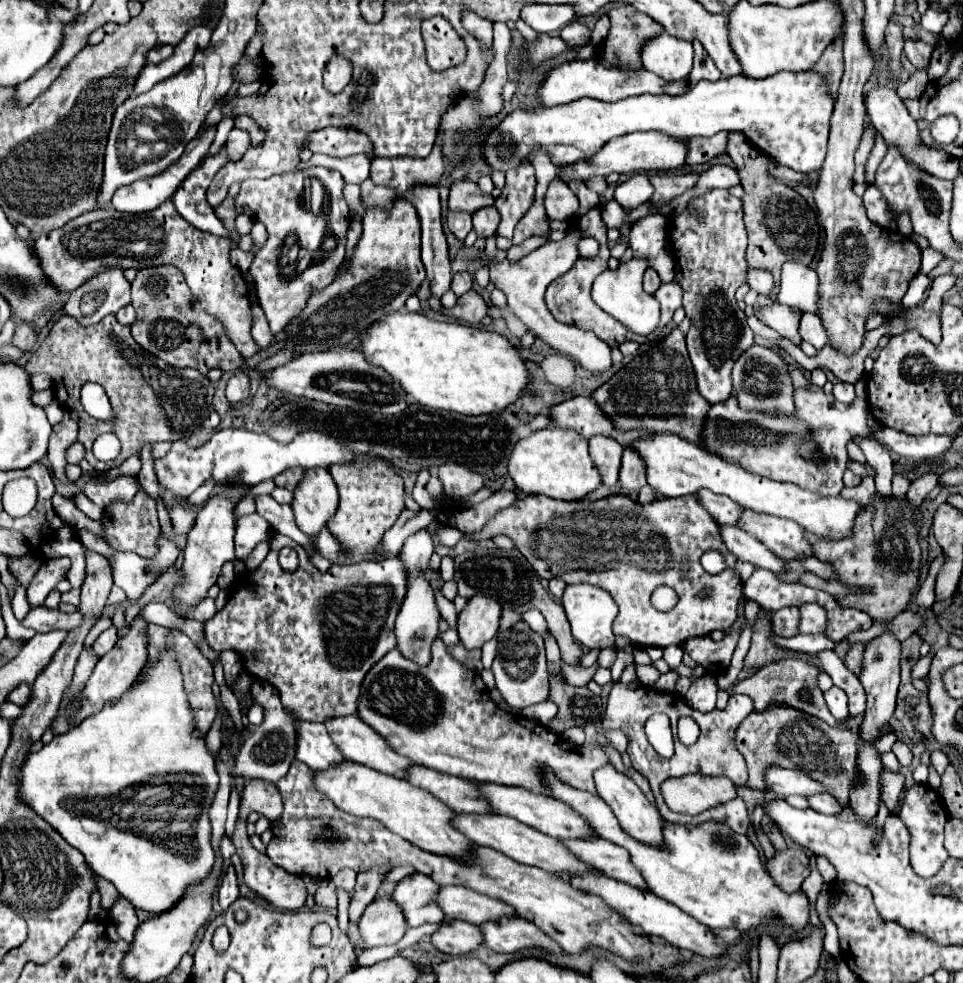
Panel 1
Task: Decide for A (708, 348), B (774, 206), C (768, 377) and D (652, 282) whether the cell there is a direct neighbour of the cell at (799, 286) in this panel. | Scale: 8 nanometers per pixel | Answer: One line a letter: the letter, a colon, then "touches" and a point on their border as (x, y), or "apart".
A: apart
B: touches (792, 261)
C: apart
D: apart

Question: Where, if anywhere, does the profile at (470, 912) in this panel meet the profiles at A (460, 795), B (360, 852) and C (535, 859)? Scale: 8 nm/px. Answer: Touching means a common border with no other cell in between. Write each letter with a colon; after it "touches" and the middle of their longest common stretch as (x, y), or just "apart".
A: apart
B: touches (482, 893)
C: apart

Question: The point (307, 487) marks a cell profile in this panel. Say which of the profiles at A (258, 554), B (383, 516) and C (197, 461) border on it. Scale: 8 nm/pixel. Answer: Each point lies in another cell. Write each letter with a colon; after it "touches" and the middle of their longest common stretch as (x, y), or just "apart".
A: apart
B: touches (337, 492)
C: touches (316, 467)

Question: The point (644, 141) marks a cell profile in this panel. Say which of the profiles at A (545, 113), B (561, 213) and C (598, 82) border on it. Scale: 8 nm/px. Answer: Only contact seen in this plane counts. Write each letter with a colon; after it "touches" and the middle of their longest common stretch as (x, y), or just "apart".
A: touches (623, 135)
B: touches (562, 180)
C: apart

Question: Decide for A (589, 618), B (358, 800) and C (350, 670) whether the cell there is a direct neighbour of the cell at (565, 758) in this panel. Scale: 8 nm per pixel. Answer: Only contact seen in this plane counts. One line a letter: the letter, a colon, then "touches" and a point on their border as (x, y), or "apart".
A: apart
B: apart
C: touches (365, 675)

